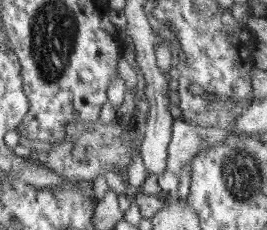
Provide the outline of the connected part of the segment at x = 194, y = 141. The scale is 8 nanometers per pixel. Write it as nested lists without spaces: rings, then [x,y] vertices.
[[[173,119],[171,140],[167,148],[166,172],[180,174],[183,165],[191,165],[193,157],[199,151],[209,150],[211,145],[219,143],[233,135],[231,130],[219,126],[199,127],[186,120]]]

